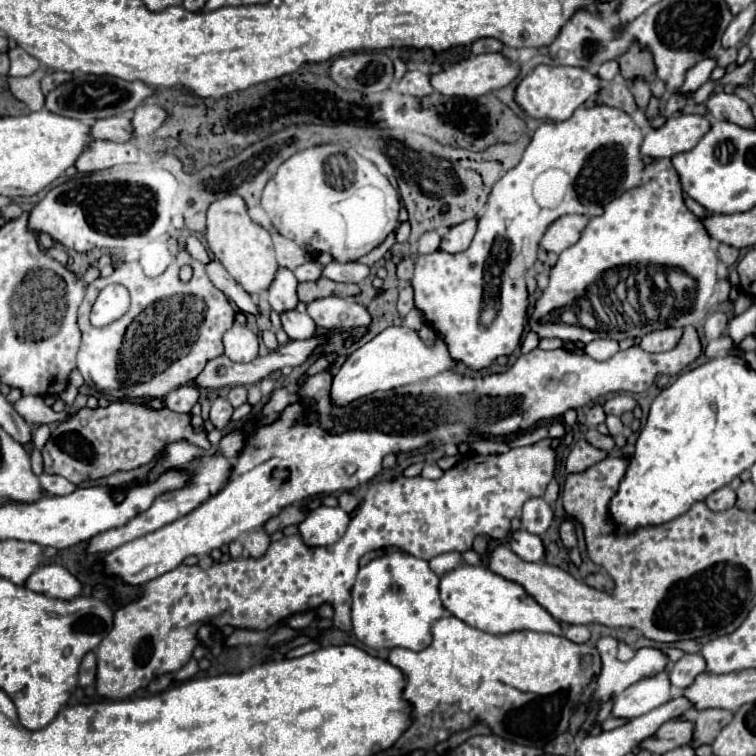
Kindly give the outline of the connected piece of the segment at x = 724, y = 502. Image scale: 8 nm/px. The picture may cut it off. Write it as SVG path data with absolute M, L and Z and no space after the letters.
M722 487L718 491L714 491L712 495L708 495L704 499L704 503L708 505L710 511L726 511L730 507L734 507L736 503L736 493L730 487Z

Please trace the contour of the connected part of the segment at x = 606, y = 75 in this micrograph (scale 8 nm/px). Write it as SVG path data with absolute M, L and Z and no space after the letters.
M616 60L607 61L602 65L597 73L601 80L611 80L616 73L619 73L619 65Z

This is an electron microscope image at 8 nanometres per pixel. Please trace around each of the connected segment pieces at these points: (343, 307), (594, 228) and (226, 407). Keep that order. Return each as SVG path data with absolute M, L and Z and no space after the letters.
M322 297L306 305L306 313L314 319L316 325L324 329L334 329L334 327L356 327L364 325L368 327L372 323L370 313L366 307L354 303L352 299L342 299L342 297Z
M670 159L652 161L644 167L644 171L648 175L648 181L644 185L628 189L620 197L604 205L604 213L598 217L590 217L580 239L558 255L558 261L550 271L548 287L542 291L542 295L534 303L534 309L528 313L530 331L536 333L540 339L550 337L550 339L562 339L562 341L580 341L584 345L598 339L600 335L596 330L562 323L560 313L564 307L570 307L580 297L580 293L585 293L588 286L600 277L600 273L606 273L616 267L626 267L626 265L638 267L638 275L632 275L630 287L654 287L654 329L696 325L702 319L706 311L706 303L712 297L714 287L718 283L718 273L716 273L718 255L712 247L712 237L708 237L704 223L686 207L680 175L676 173L676 169L672 169Z
M226 397L214 399L212 409L210 409L210 421L212 421L212 425L216 429L224 429L230 423L230 419L232 419L232 411L234 411L234 407L230 405L230 401Z

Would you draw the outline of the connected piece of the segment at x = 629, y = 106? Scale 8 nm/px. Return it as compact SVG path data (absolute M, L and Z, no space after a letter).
M608 83L602 87L602 91L598 93L598 103L600 105L610 105L610 107L616 107L624 113L634 113L638 109L632 93L630 93L630 87L626 83Z

